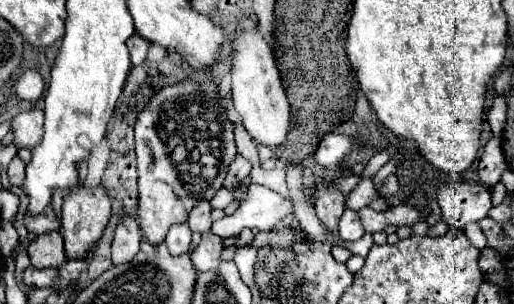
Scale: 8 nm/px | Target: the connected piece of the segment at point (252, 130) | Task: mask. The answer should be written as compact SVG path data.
M241 18L239 30L235 32L233 50L233 102L243 118L243 126L249 132L253 144L277 148L287 140L289 132L289 102L279 80L279 70L269 46L259 34L257 24L251 18Z

